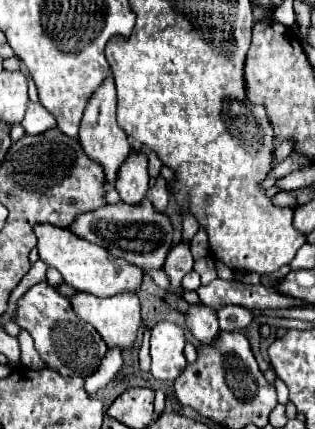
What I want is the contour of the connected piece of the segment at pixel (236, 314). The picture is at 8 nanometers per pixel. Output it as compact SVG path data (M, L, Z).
M226 305L221 311L217 311L217 315L223 331L239 331L253 321L253 311L241 305Z

